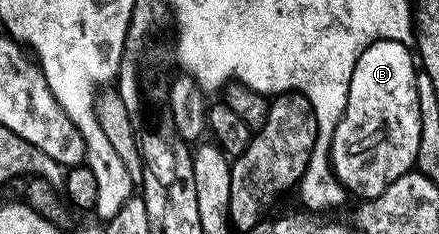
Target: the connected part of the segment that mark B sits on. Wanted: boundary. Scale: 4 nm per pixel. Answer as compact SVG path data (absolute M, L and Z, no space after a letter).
M378 40L368 46L353 66L349 98L341 122L331 139L331 165L344 189L363 200L377 198L397 178L415 168L417 146L421 142L421 110L417 98L415 73L417 60L407 44L396 40Z

